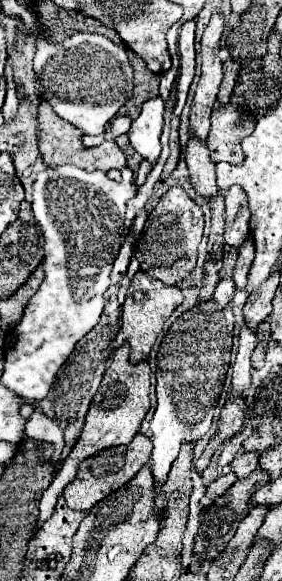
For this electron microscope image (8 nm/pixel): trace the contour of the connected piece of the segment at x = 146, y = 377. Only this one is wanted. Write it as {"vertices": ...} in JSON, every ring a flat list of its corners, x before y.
{"vertices":[[122,345,120,349,116,349,112,363,108,365,102,385,96,391,90,411,86,415,86,423,84,429,74,445,74,449,70,451,70,455,62,461,62,467,58,469,54,481,50,483,50,487,46,489,46,493,40,499,40,515,36,519,36,527,40,529,40,525,44,525,44,521,54,513,54,505,56,499,62,495,64,487,74,479,80,461,84,461,86,457,108,449,108,447,116,447,116,445,128,445,134,439,134,433,140,429,140,423,144,419,144,415,150,409,150,367,146,361,138,363,138,365,130,365,128,361,128,345]]}

